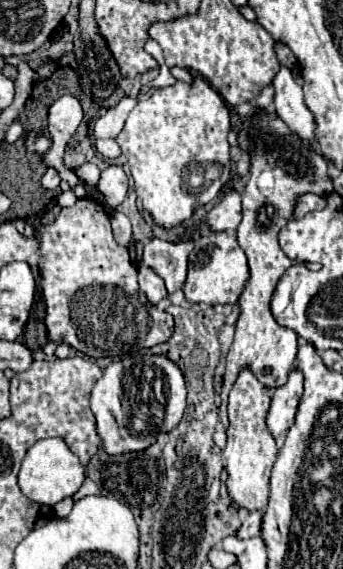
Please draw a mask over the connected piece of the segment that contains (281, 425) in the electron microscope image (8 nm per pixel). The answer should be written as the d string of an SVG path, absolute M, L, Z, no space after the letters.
M293 369L289 373L287 383L273 391L271 407L267 413L267 427L273 433L273 437L279 437L283 431L287 431L293 425L293 417L301 401L301 385L303 377L301 373L297 373L297 369Z

